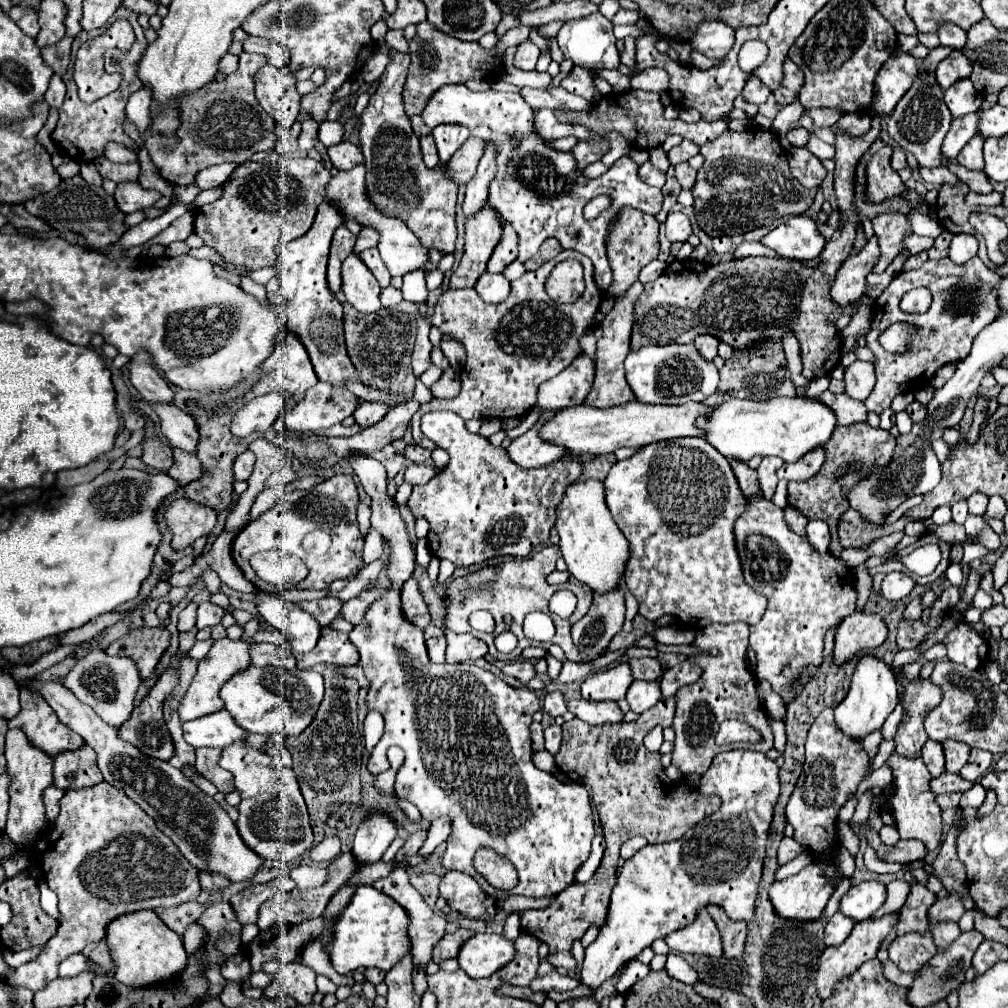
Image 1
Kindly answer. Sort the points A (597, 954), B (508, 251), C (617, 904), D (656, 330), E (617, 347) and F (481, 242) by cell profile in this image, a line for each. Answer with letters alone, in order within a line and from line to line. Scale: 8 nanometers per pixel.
A C
B
D
E
F

